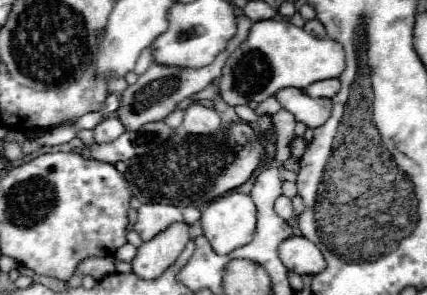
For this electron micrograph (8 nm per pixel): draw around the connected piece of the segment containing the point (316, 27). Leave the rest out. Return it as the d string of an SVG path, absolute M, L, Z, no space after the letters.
M309 20L307 24L305 24L305 28L303 28L305 32L309 32L311 36L315 36L315 38L327 38L327 32L325 32L325 26L319 22L319 20Z

